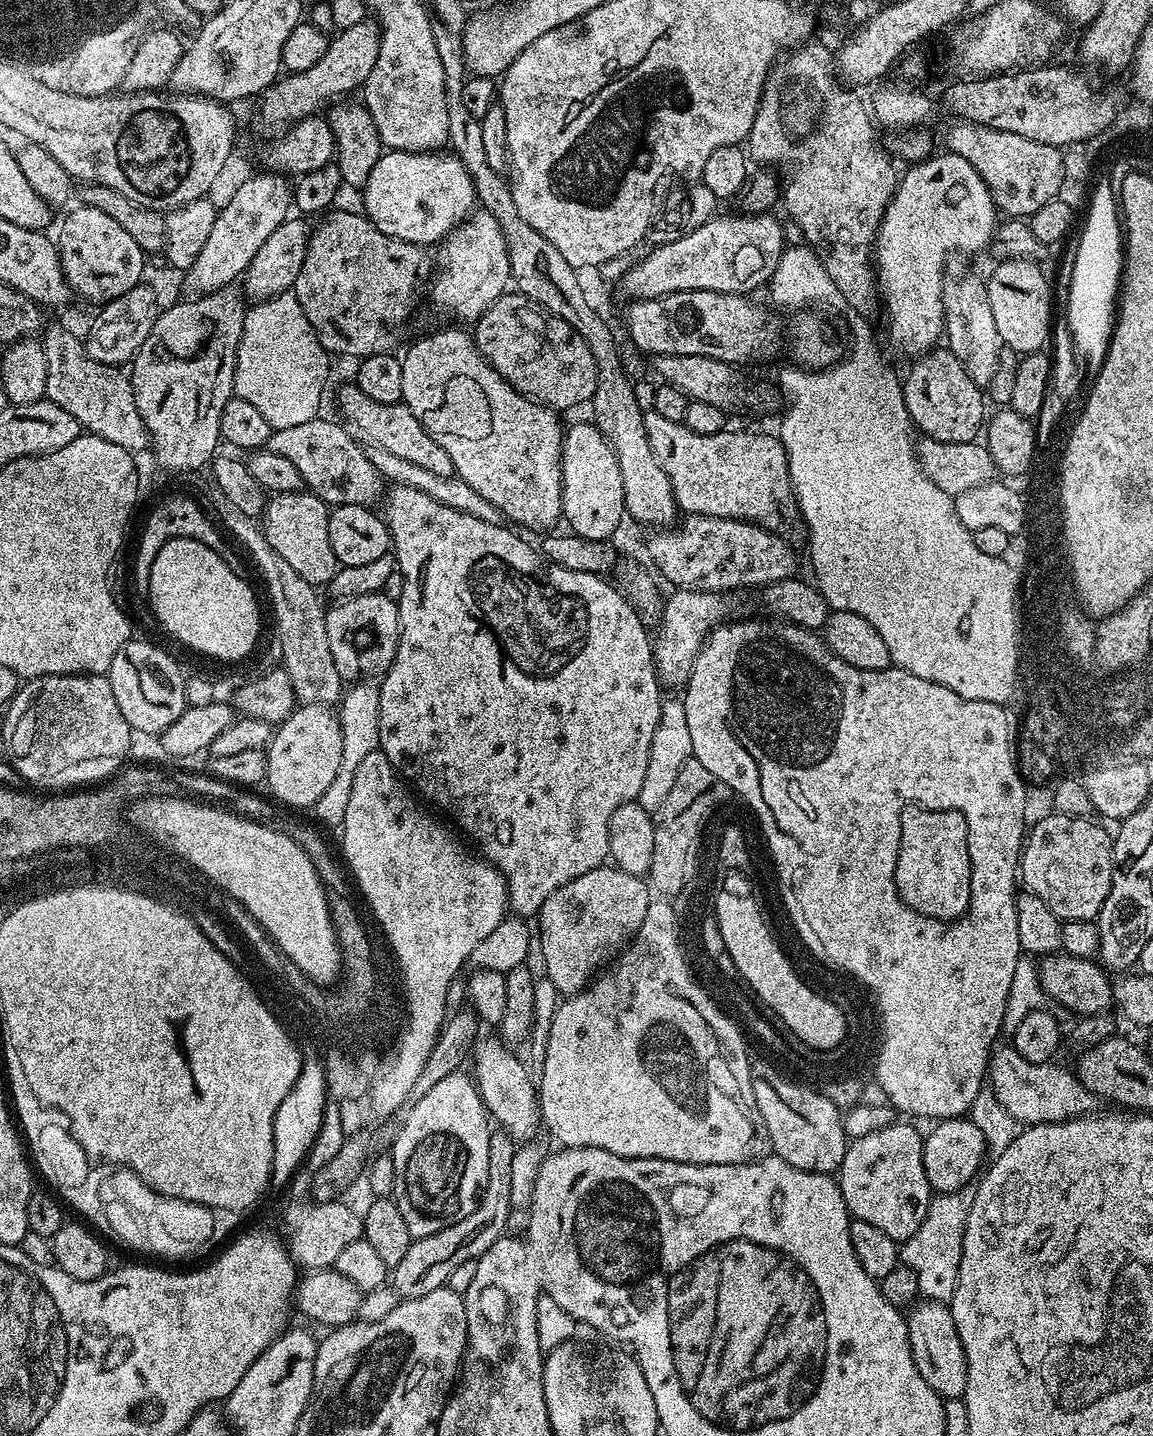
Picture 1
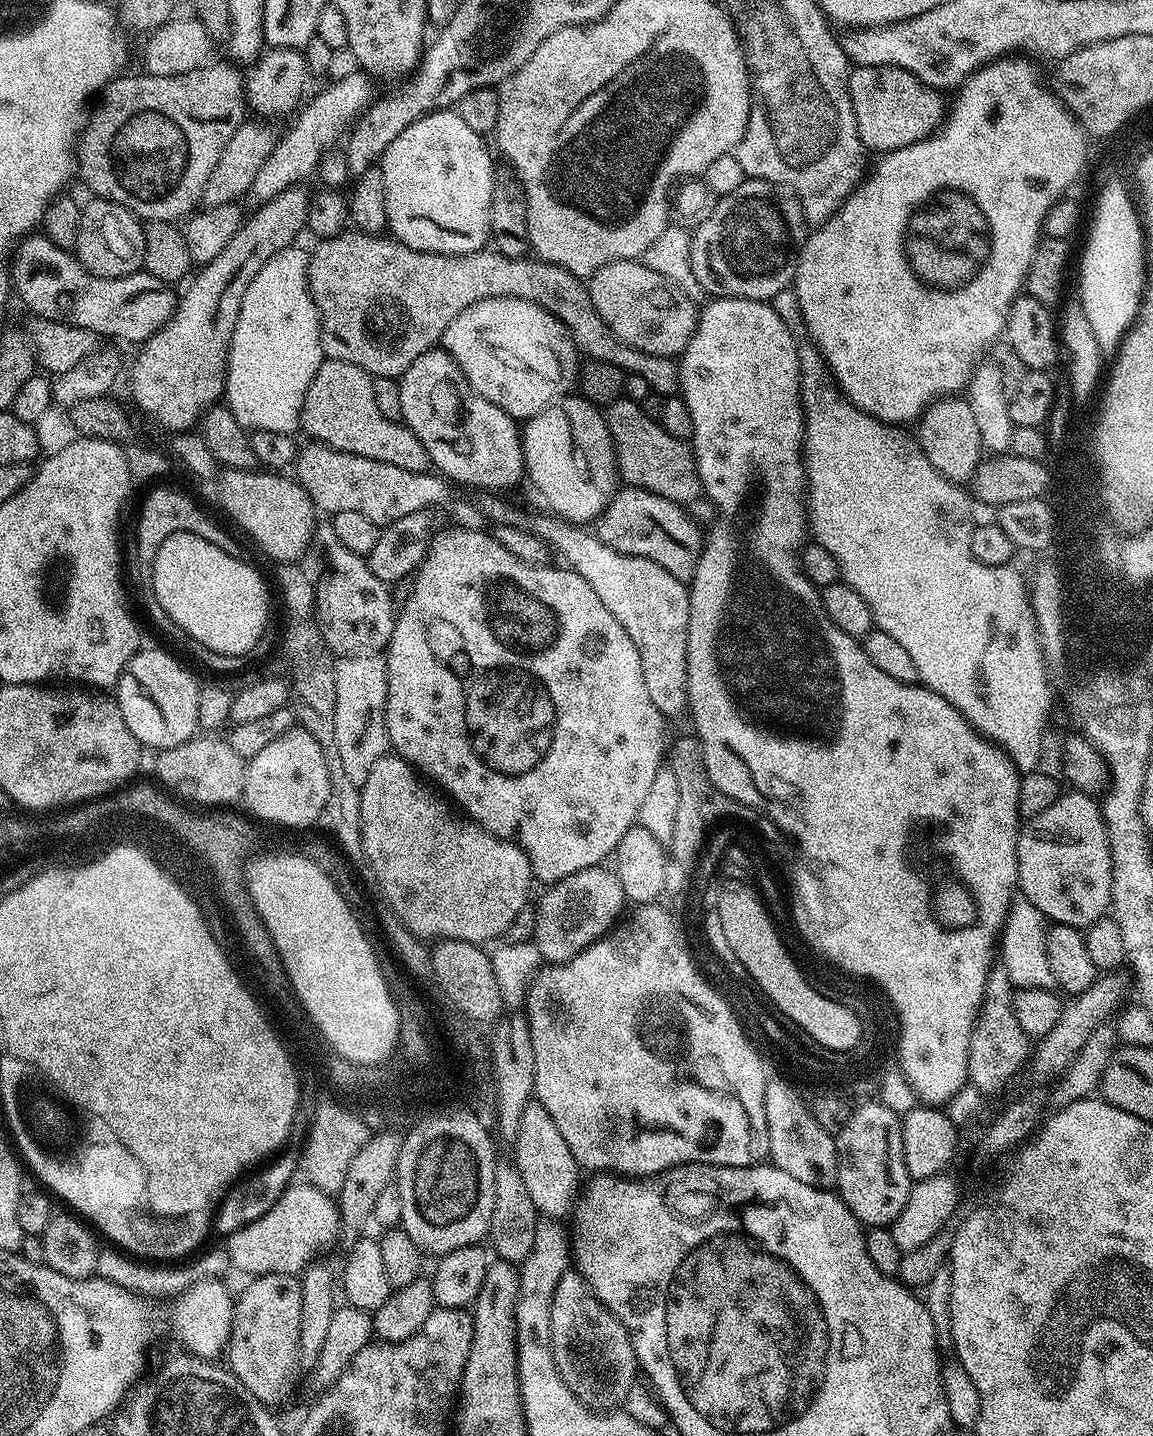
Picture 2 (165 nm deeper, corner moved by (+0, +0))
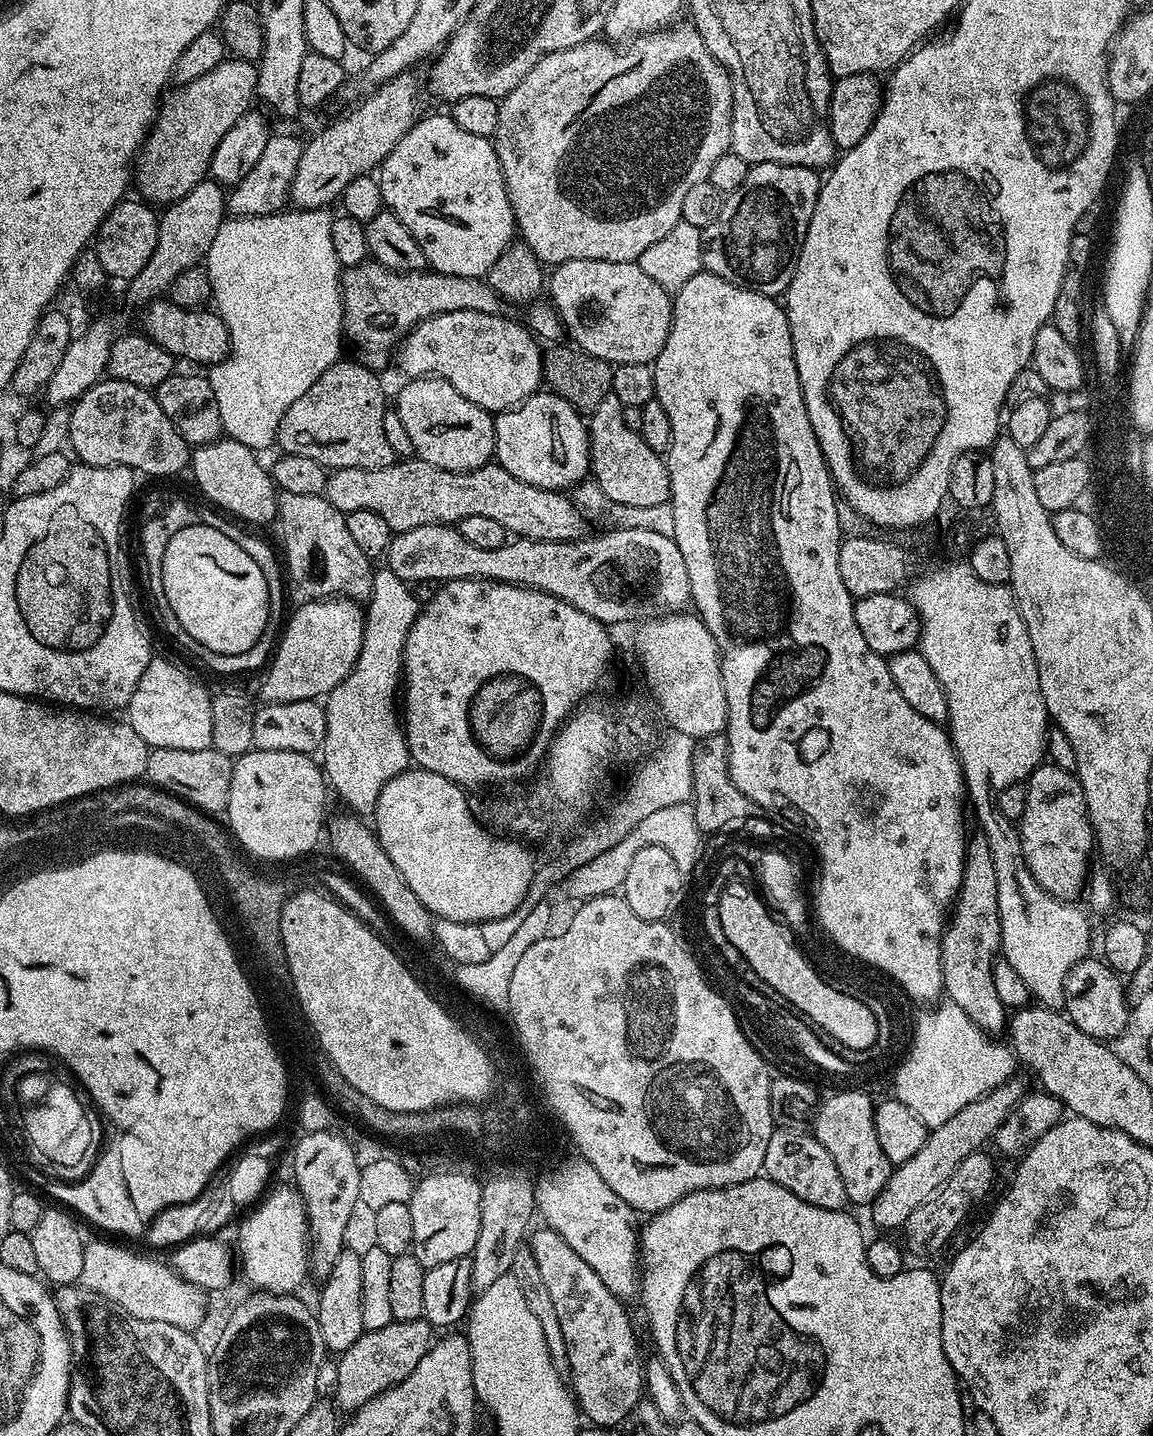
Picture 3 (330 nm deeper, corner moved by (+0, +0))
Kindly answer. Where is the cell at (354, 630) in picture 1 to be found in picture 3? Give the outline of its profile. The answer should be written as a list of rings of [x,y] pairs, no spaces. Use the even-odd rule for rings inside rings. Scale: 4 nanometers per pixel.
[[[280,492],[276,498],[276,514],[284,548],[292,559],[292,576],[308,580],[316,576],[317,593],[339,594],[357,602],[366,602],[372,594],[373,561],[355,544],[346,530],[346,515],[321,494]]]

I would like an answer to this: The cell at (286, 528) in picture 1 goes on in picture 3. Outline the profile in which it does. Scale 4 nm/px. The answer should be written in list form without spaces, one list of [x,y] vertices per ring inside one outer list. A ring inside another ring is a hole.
[[[221,438],[210,444],[193,447],[190,452],[190,473],[196,479],[200,492],[221,513],[237,521],[249,520],[252,524],[268,524],[277,519],[276,498],[278,489],[272,483],[267,467],[256,461],[257,453],[242,446],[242,442]]]

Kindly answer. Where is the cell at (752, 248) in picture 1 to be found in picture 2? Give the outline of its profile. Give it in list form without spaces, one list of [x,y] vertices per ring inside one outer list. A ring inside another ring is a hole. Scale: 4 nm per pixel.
[[[745,178],[729,196],[717,199],[706,222],[691,233],[694,276],[709,297],[737,296],[747,300],[775,301],[779,292],[797,279],[800,250],[806,244],[806,221],[799,200],[779,184]]]

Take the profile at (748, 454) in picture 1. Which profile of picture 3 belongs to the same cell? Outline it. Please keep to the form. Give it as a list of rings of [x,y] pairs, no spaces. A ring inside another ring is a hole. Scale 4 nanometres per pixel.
[[[608,395],[587,417],[590,476],[613,504],[622,506],[658,506],[669,503],[672,495],[665,457],[650,450],[639,432],[626,426],[624,405]]]

